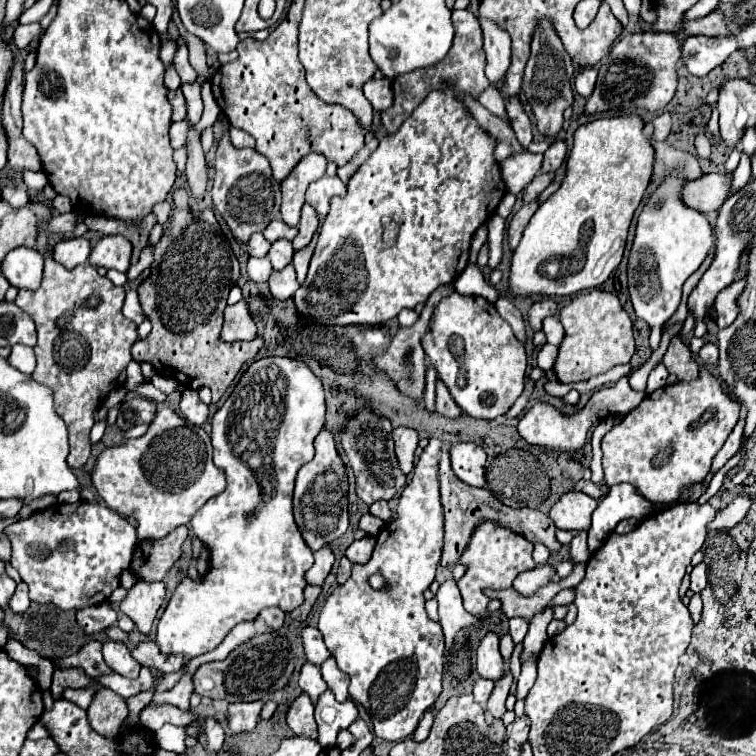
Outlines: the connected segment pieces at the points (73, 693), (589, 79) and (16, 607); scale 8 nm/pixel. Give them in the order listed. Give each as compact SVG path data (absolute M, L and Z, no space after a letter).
M95 680L94 684L88 688L68 688L68 690L64 690L63 698L73 702L84 710L87 710L91 704L94 694L96 693L96 690L98 690L98 686L101 686L101 684L98 680Z
M586 68L584 72L580 72L578 76L576 76L576 92L582 96L582 98L590 98L590 94L592 94L592 90L594 90L594 84L596 84L596 76L598 76L598 72L596 72L596 68Z
M20 582L18 588L16 588L16 592L14 592L14 596L12 596L12 600L10 600L10 608L12 608L14 612L26 612L28 606L30 606L28 586L26 586L24 582Z

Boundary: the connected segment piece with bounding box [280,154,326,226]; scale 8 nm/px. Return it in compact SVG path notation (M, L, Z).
M308 154L280 184L282 186L280 214L288 226L298 226L300 210L304 206L304 192L310 182L322 178L324 174L326 174L326 158L322 154Z

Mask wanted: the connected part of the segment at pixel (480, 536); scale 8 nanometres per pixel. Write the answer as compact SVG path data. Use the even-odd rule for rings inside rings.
M482 520L474 528L466 550L458 560L460 564L466 566L464 576L458 580L458 588L460 588L462 598L464 598L464 608L472 616L480 616L482 624L490 622L490 618L492 618L492 614L488 612L490 596L486 596L486 590L510 588L512 580L520 572L532 570L536 566L532 560L532 550L534 550L534 544L528 542L526 538L522 538L522 534L514 534L514 530L502 526L494 520Z

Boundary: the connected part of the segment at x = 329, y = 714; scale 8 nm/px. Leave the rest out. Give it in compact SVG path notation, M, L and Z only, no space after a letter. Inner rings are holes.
M324 692L316 702L316 722L318 722L318 742L322 748L334 746L340 728L348 728L358 718L358 708L352 700L338 702L334 694Z

